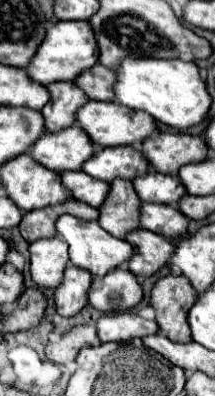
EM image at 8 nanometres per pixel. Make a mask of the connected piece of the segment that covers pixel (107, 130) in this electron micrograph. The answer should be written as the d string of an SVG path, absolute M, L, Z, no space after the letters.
M86 101L76 111L76 123L80 123L82 131L90 137L90 141L94 145L102 145L102 147L142 143L146 137L150 137L156 131L154 119L150 115L146 115L144 111L134 111L130 107L122 107L114 101Z

